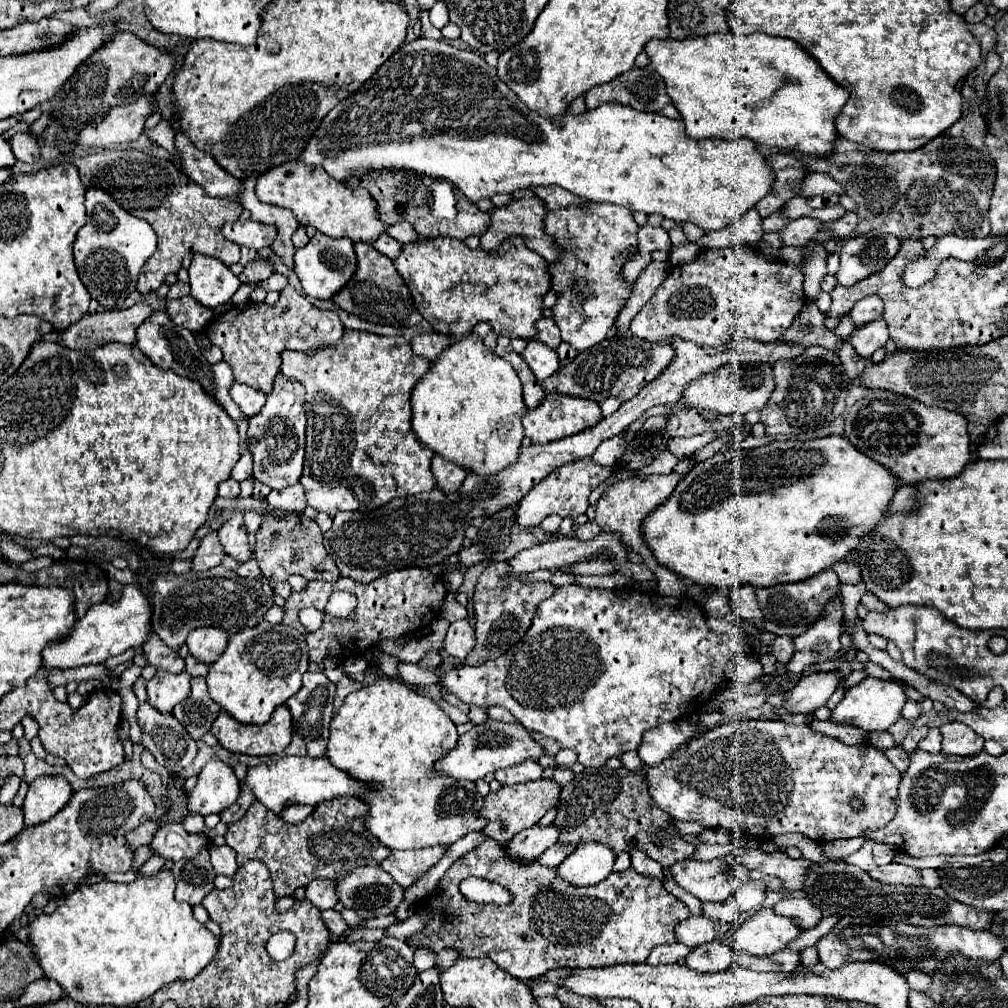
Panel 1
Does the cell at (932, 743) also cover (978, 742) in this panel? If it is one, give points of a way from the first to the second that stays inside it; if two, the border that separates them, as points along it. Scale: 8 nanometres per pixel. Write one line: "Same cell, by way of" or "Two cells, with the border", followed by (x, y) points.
Two cells, with the border (939, 728), (940, 733), (943, 737), (941, 752)

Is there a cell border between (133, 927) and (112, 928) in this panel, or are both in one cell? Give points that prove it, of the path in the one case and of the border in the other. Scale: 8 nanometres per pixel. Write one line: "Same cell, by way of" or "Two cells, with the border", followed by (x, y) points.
Same cell, by way of (122, 927)

